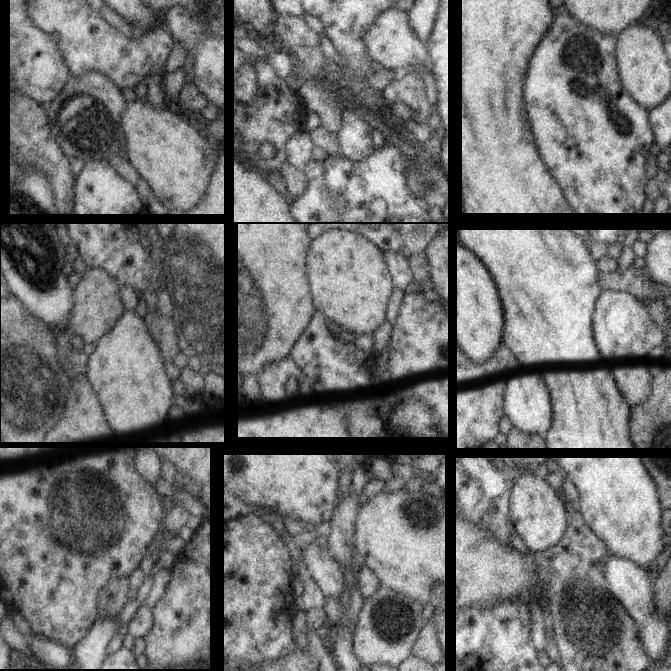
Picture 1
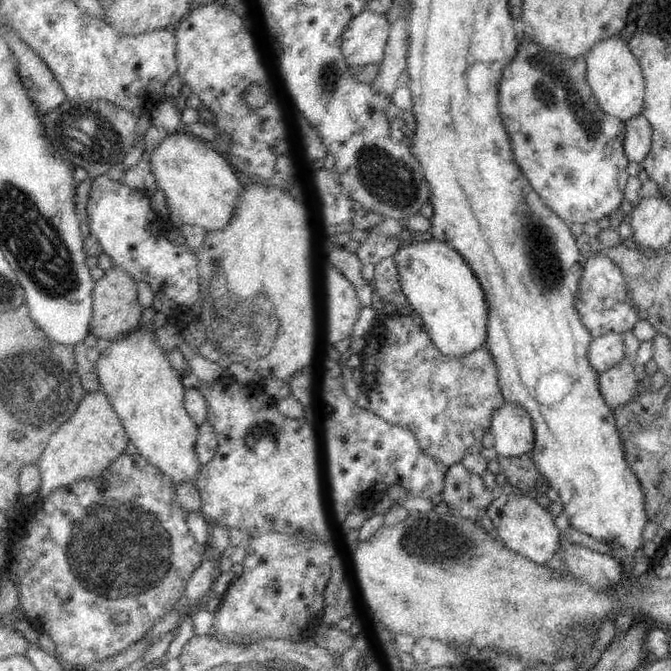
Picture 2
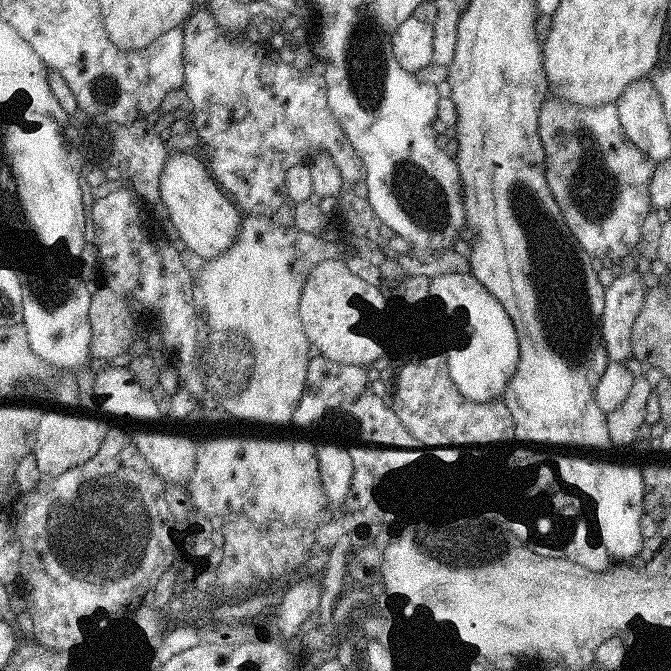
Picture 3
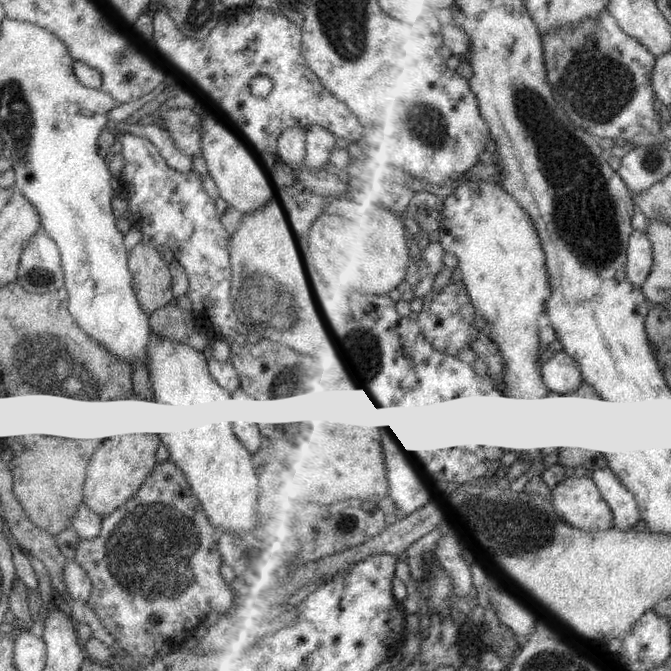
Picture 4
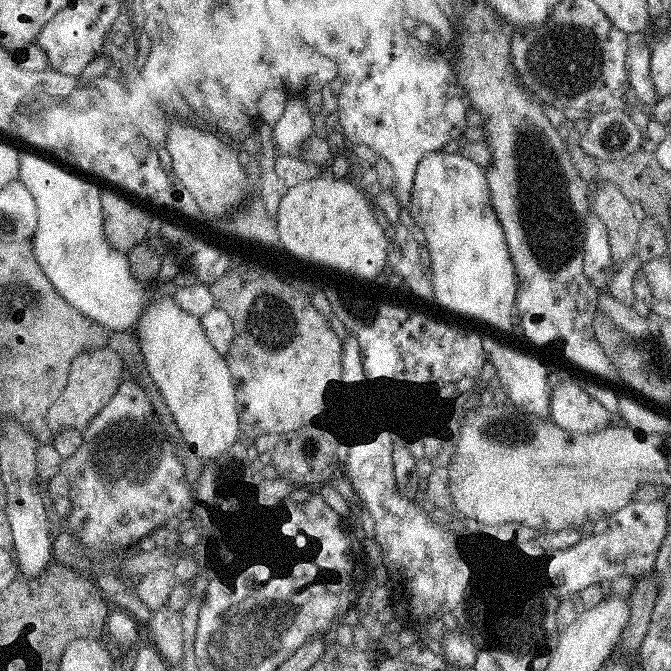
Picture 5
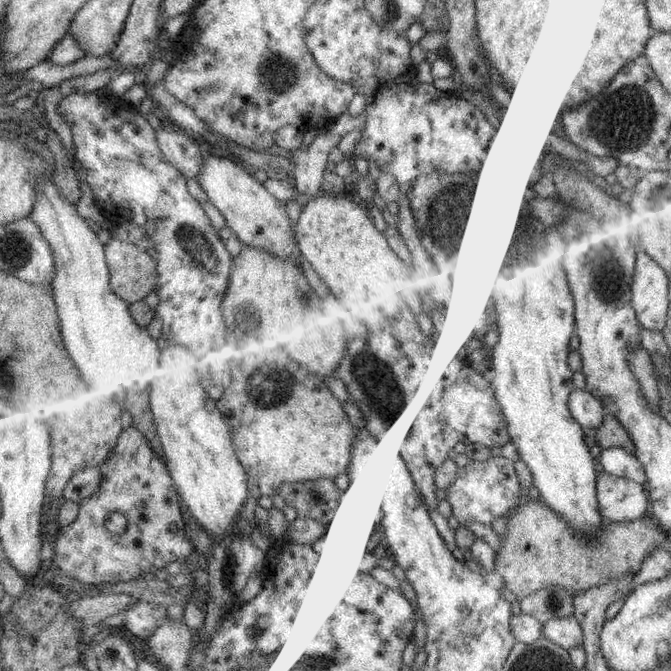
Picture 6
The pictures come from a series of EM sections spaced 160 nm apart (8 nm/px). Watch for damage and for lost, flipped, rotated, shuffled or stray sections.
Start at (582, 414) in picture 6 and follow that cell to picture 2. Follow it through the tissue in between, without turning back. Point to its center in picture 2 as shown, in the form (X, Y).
(511, 428)

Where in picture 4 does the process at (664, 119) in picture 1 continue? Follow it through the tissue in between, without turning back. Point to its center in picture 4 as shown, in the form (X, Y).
(667, 71)

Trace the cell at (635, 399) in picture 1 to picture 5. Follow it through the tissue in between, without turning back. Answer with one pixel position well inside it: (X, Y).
(609, 204)

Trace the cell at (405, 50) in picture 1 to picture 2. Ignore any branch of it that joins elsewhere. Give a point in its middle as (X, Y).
(363, 41)

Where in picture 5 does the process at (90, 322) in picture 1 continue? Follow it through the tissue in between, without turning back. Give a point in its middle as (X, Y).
(127, 219)

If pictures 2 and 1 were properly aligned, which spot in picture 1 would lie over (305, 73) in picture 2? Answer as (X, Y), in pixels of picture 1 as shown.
(344, 63)

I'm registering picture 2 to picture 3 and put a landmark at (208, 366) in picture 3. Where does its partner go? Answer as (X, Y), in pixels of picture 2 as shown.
(227, 335)

